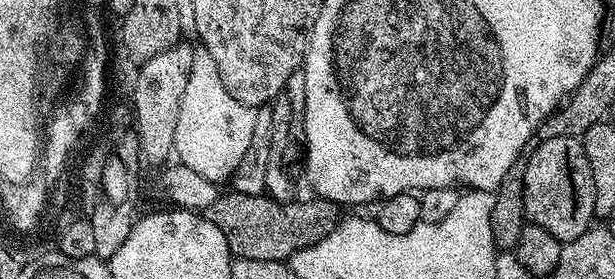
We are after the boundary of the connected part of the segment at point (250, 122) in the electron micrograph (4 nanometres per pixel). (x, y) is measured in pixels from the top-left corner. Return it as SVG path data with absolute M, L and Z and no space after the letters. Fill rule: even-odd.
M203 48L197 49L190 68L190 76L186 80L186 92L182 92L182 104L178 108L178 128L174 132L175 157L186 168L194 168L194 172L206 176L206 180L211 182L220 184L223 183L223 178L224 181L231 179L242 161L242 156L246 154L250 138L254 136L255 116L256 111L253 107L234 100L234 96L226 92L210 52Z

